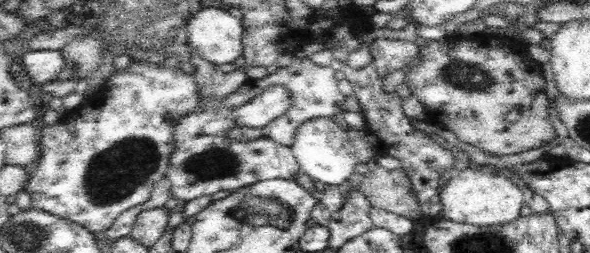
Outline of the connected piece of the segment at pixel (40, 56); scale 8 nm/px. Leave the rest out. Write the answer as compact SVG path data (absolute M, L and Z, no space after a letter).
M30 51L23 56L22 63L24 70L28 72L28 77L35 85L41 86L46 83L57 80L58 75L62 70L66 69L65 57L58 51Z

